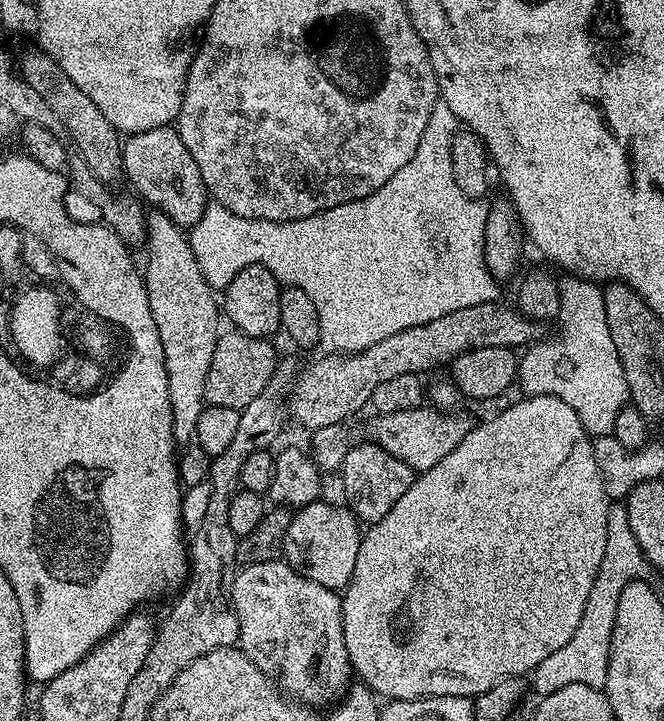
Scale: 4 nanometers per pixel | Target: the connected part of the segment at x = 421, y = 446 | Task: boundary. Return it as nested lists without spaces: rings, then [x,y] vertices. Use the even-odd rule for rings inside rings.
[[[432,406],[385,412],[375,418],[371,443],[382,446],[382,450],[394,454],[394,458],[402,458],[402,462],[406,462],[406,466],[410,466],[416,474],[430,470],[430,466],[438,466],[438,462],[442,462],[442,458],[446,458],[446,454],[450,454],[450,450],[454,450],[454,446],[458,446],[458,442],[462,442],[462,438],[466,438],[468,431],[474,427],[474,420],[463,416],[460,410],[449,414]]]

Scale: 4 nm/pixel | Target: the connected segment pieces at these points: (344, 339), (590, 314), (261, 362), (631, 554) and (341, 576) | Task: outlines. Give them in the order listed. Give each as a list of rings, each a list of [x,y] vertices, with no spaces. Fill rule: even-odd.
[[[442,102],[436,103],[434,110],[430,110],[430,122],[426,126],[426,134],[422,134],[422,142],[418,146],[418,150],[414,150],[414,158],[410,158],[410,162],[406,162],[406,166],[402,166],[402,170],[398,170],[398,174],[394,174],[394,178],[390,178],[390,182],[386,182],[386,186],[374,190],[374,194],[370,194],[366,198],[358,198],[354,202],[346,202],[342,206],[334,206],[330,210],[310,214],[310,218],[298,218],[290,222],[270,222],[269,220],[242,218],[238,214],[226,210],[226,206],[209,202],[202,218],[198,218],[198,222],[193,224],[187,233],[192,253],[206,278],[206,282],[213,290],[223,290],[234,278],[234,274],[238,274],[238,270],[242,270],[251,264],[266,266],[276,275],[277,280],[283,282],[289,288],[303,290],[310,297],[310,302],[314,302],[314,310],[318,310],[318,326],[320,327],[319,347],[321,349],[325,348],[323,351],[328,354],[364,352],[370,346],[374,346],[374,342],[382,342],[382,338],[390,338],[390,334],[398,334],[398,330],[406,330],[414,326],[422,326],[426,322],[434,322],[434,318],[442,318],[442,314],[462,310],[462,306],[493,303],[497,299],[496,287],[498,287],[498,281],[488,271],[484,261],[484,227],[488,222],[489,205],[466,198],[466,194],[462,194],[462,190],[458,190],[458,186],[450,179],[452,167],[445,150],[452,145],[452,137],[457,128],[458,121],[454,110],[450,110],[450,106],[446,106]]]
[[[571,274],[565,275],[560,280],[560,314],[558,317],[558,325],[560,324],[560,336],[556,336],[553,340],[547,338],[541,339],[539,342],[531,345],[521,355],[518,360],[518,383],[523,388],[523,391],[529,396],[557,396],[562,398],[562,402],[566,402],[566,406],[571,406],[574,414],[578,414],[578,418],[582,418],[582,426],[593,437],[607,436],[611,433],[612,423],[620,411],[629,403],[628,399],[628,383],[622,374],[622,362],[618,358],[618,350],[614,350],[614,338],[610,338],[610,326],[606,320],[606,306],[604,305],[604,293],[599,283],[591,280],[582,280],[578,276]]]
[[[235,330],[221,333],[207,371],[205,403],[238,410],[249,405],[275,379],[280,356],[272,343],[267,337],[250,336]]]
[[[609,519],[606,554],[598,570],[598,578],[594,578],[594,586],[590,586],[590,598],[586,598],[586,610],[582,610],[582,622],[578,622],[578,630],[574,630],[574,638],[570,638],[566,646],[554,650],[550,658],[542,658],[542,662],[538,662],[538,666],[530,673],[532,679],[530,688],[531,691],[532,688],[536,691],[537,697],[554,694],[554,690],[562,690],[562,686],[570,686],[573,682],[582,682],[582,686],[603,689],[610,658],[612,627],[618,610],[618,598],[631,580],[641,579],[640,571],[645,571],[645,568],[644,555],[640,552],[634,534],[630,534],[628,520]]]
[[[324,503],[307,504],[292,512],[292,521],[290,526],[286,526],[284,535],[282,559],[299,576],[310,578],[310,582],[318,582],[318,586],[333,590],[343,590],[352,581],[354,562],[358,562],[362,528],[347,507],[339,503]]]

